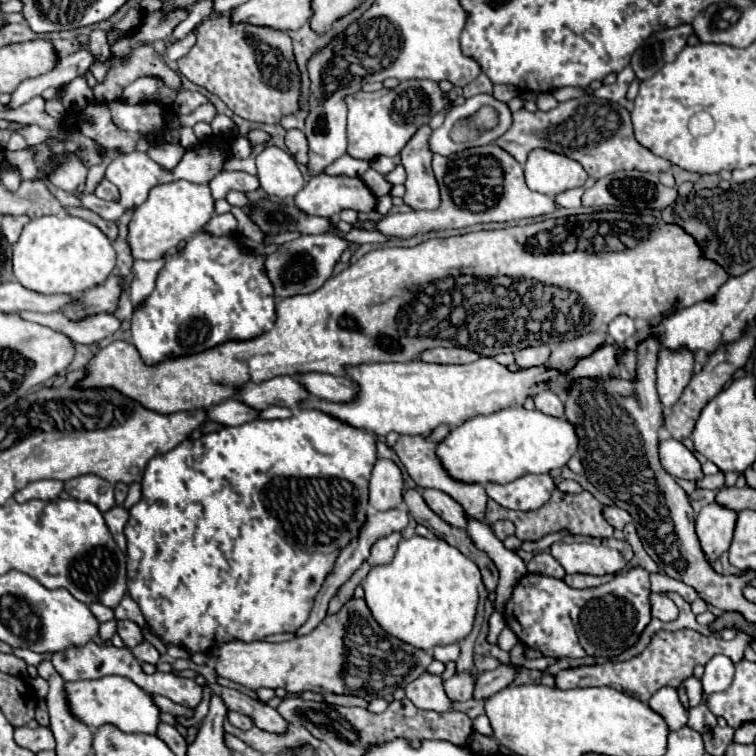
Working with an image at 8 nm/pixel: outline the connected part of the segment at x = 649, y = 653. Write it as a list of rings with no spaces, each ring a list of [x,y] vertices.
[[[660,630],[660,632],[652,638],[650,646],[648,646],[642,654],[638,654],[636,658],[632,658],[632,660],[628,660],[628,662],[616,662],[616,664],[608,662],[608,664],[578,666],[578,668],[562,670],[562,672],[556,674],[556,686],[562,688],[562,690],[566,690],[566,688],[586,688],[586,686],[610,686],[610,688],[616,688],[618,692],[624,692],[626,696],[638,698],[640,702],[648,702],[648,698],[650,698],[656,690],[660,690],[662,686],[672,686],[672,688],[677,688],[681,703],[687,711],[689,711],[688,697],[685,689],[681,687],[680,684],[682,684],[684,678],[692,676],[692,668],[694,668],[696,664],[706,664],[706,662],[708,662],[712,656],[716,656],[716,654],[726,654],[728,658],[732,658],[732,662],[740,662],[740,660],[744,658],[744,648],[746,648],[748,642],[750,642],[750,638],[748,638],[744,632],[738,632],[738,636],[736,636],[734,640],[722,640],[720,636],[702,636],[702,634],[694,632],[694,630],[678,630],[678,632],[664,632],[664,630]]]

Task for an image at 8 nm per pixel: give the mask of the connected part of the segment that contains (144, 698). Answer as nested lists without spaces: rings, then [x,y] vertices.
[[[104,676],[98,680],[76,680],[66,684],[70,710],[90,728],[98,728],[106,722],[118,726],[122,732],[146,732],[156,734],[160,724],[160,708],[154,704],[152,694],[144,692],[132,680],[124,676]]]

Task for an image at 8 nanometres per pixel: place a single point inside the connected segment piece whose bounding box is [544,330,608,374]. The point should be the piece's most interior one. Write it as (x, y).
(565, 356)

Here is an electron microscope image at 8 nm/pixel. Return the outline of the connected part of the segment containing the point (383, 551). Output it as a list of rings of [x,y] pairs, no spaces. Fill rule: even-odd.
[[[392,532],[390,536],[384,536],[384,538],[376,540],[374,546],[372,546],[372,550],[370,550],[370,558],[368,558],[368,562],[370,562],[372,566],[388,564],[388,562],[394,558],[400,540],[402,540],[400,532]]]

